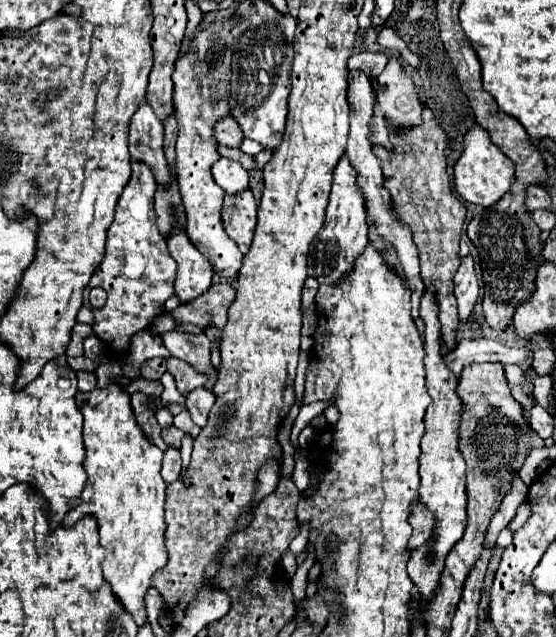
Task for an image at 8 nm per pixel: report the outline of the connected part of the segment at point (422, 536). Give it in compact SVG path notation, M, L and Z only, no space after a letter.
M420 500L412 502L410 524L412 524L412 538L408 542L408 552L418 550L432 536L434 518L432 518L432 514L428 514L428 510L424 510L424 504Z

